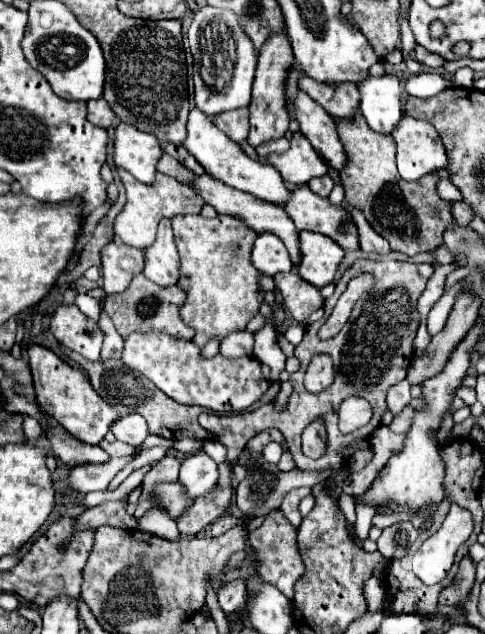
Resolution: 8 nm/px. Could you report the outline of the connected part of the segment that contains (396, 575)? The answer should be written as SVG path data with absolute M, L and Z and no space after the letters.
M392 558L390 568L386 570L384 582L386 582L386 592L392 598L392 604L384 608L384 614L394 614L394 612L410 612L410 608L426 608L426 612L436 612L434 608L438 606L438 596L444 586L448 586L458 568L450 568L448 576L434 586L426 586L410 568L408 568L408 558Z

